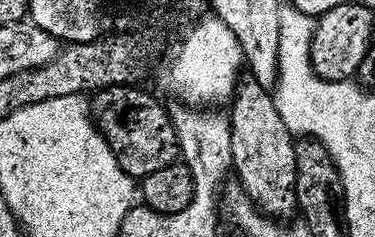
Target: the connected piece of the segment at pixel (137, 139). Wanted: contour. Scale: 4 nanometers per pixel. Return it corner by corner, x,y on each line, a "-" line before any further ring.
132,84
112,85
99,88
92,96
92,116
99,132
108,142
116,162
120,162
120,170
135,178
152,174
152,170
163,166
172,166
180,156
167,105
162,105
143,88

